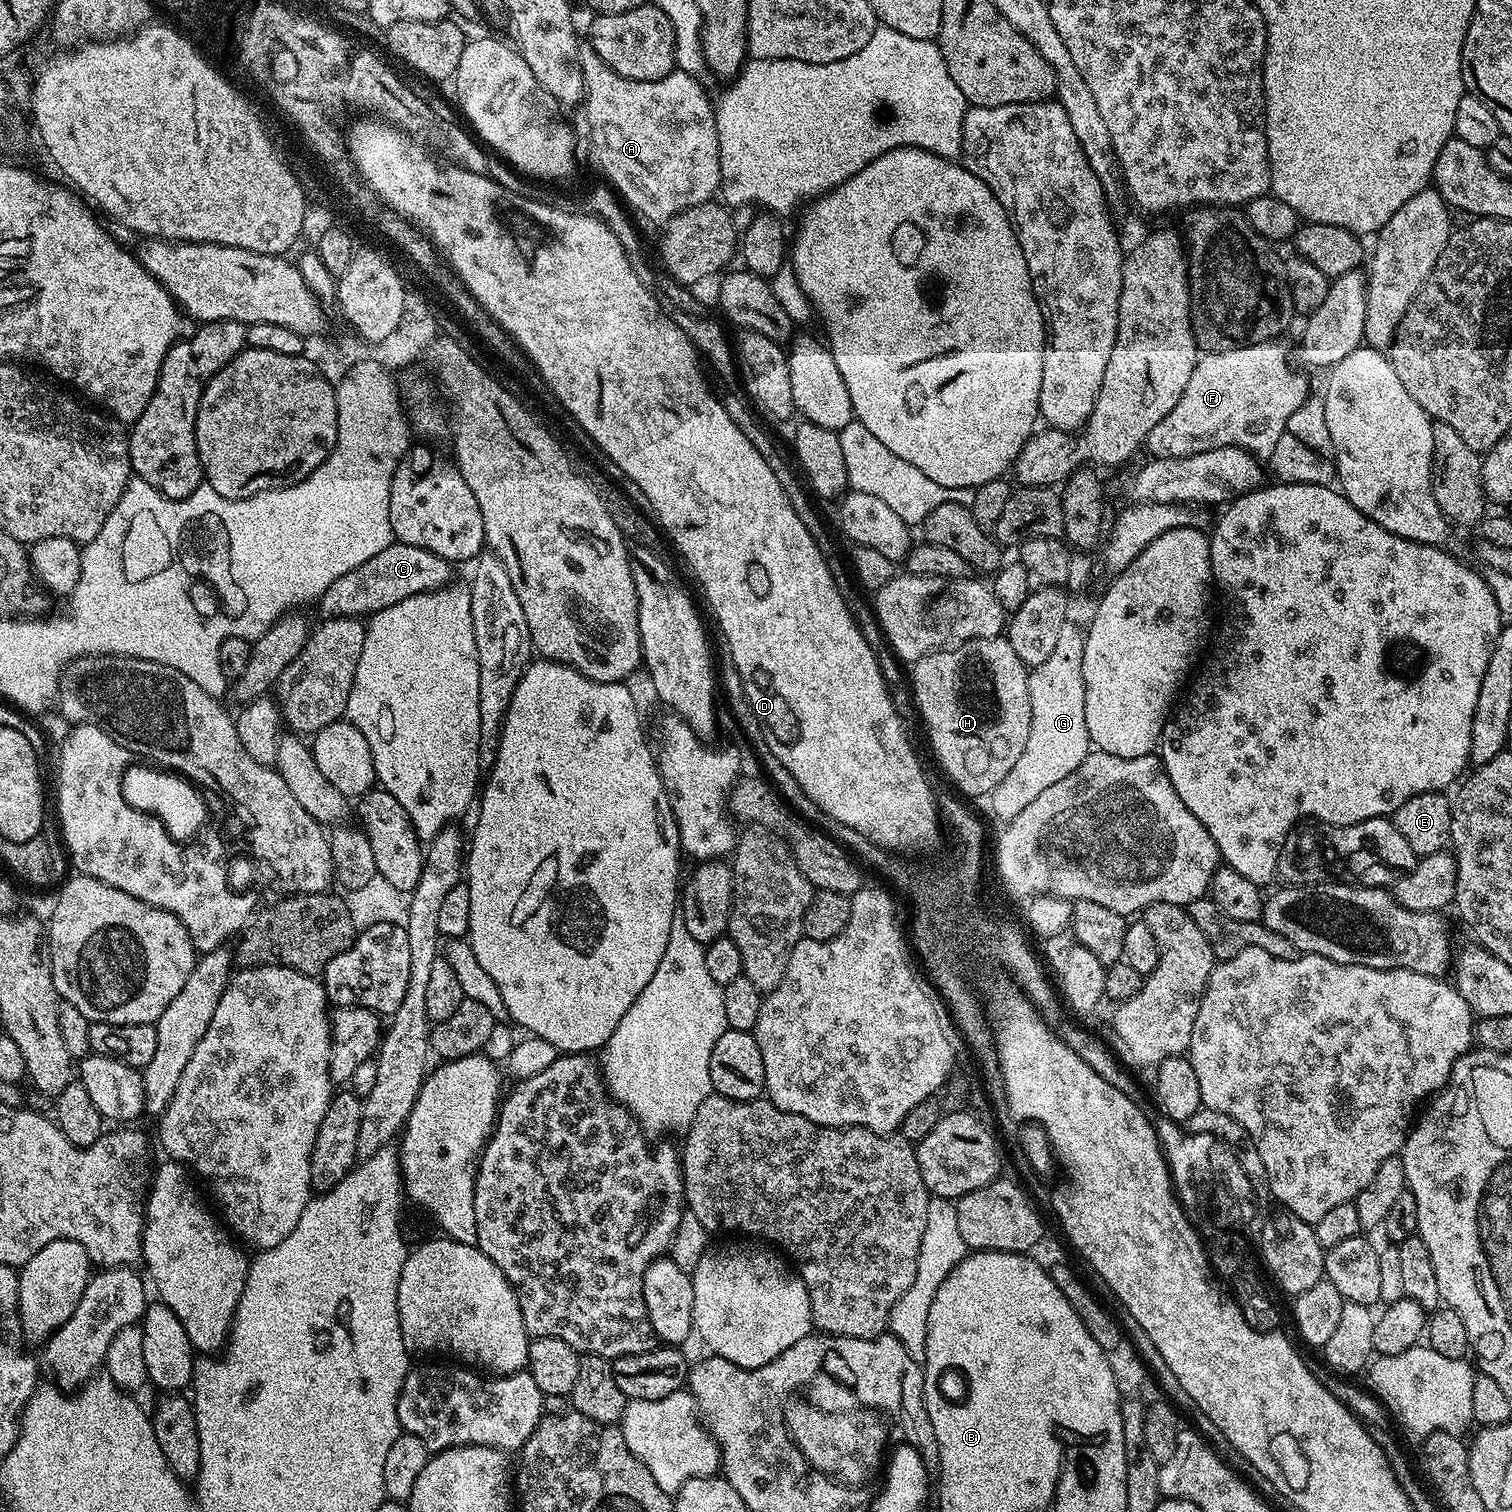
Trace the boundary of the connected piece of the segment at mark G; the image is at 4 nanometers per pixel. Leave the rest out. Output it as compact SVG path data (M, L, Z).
M1075 622L1064 624L1050 658L1046 658L1046 662L1042 662L1042 666L1029 671L1030 738L1026 738L1026 750L1022 750L1018 762L1014 762L1010 774L1006 774L1006 778L1002 778L1002 782L998 782L998 786L990 793L992 812L1000 819L1000 822L1018 818L1018 814L1022 814L1022 810L1026 810L1026 806L1030 806L1030 802L1034 802L1034 798L1038 798L1038 794L1043 794L1047 788L1054 786L1054 782L1066 778L1066 774L1074 774L1074 770L1078 770L1078 766L1082 766L1082 762L1089 754L1090 741L1086 730L1086 686L1082 678L1085 635L1085 629L1081 625L1079 628Z

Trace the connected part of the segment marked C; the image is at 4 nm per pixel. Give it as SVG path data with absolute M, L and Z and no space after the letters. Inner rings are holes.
M399 542L385 543L384 547L378 550L378 554L374 554L369 560L354 566L354 570L342 574L334 582L328 584L326 591L318 597L321 612L319 615L324 618L329 616L371 617L375 613L386 610L386 606L394 606L402 602L402 598L410 598L414 594L423 592L436 592L439 588L445 587L453 579L452 568L453 565L449 561L430 550L422 550L418 546Z

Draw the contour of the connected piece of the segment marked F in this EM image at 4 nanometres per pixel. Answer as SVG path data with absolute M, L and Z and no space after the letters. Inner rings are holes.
M1276 340L1242 346L1238 350L1203 353L1197 359L1194 374L1190 374L1190 383L1186 385L1186 390L1182 390L1182 398L1178 398L1174 410L1170 410L1170 414L1166 414L1166 418L1162 418L1162 422L1150 430L1147 451L1152 451L1151 455L1156 458L1182 458L1234 446L1257 458L1271 457L1274 446L1278 446L1278 438L1286 434L1290 414L1294 414L1294 410L1298 410L1298 406L1310 398L1308 380L1303 376L1305 373L1300 372L1292 372L1288 365L1288 352Z

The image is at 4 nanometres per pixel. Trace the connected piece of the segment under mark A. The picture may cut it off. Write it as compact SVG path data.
M591 43L580 44L578 58L585 80L582 108L588 111L592 144L600 155L600 164L612 179L611 187L629 209L637 208L648 220L667 222L690 206L709 203L720 190L720 155L713 101L708 101L699 79L688 72L674 70L666 78L631 80L619 76L598 54Z

